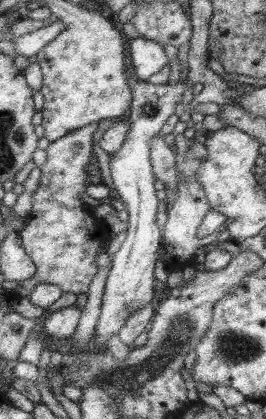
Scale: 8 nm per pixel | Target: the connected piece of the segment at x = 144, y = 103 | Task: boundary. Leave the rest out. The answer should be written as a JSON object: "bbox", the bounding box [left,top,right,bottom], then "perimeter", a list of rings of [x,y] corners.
{"bbox":[92,72,184,352],"perimeter":[[[126,72],[128,86],[132,90],[132,102],[130,102],[130,120],[132,120],[132,130],[128,130],[128,140],[120,150],[110,156],[110,178],[112,178],[112,196],[116,196],[120,202],[124,202],[126,212],[128,212],[128,228],[126,228],[126,240],[122,246],[112,254],[110,262],[110,274],[106,278],[104,294],[102,294],[102,306],[100,306],[100,318],[96,324],[96,334],[92,344],[98,346],[102,352],[106,352],[106,338],[112,334],[118,334],[118,330],[124,326],[124,320],[142,304],[148,304],[152,294],[152,284],[154,284],[154,264],[158,262],[156,252],[160,248],[162,232],[156,224],[156,204],[158,198],[154,196],[154,168],[150,160],[150,150],[148,142],[162,124],[168,120],[168,116],[174,114],[174,104],[184,96],[182,92],[182,82],[170,86],[170,84],[148,84],[142,80],[132,80],[130,74]]]}

